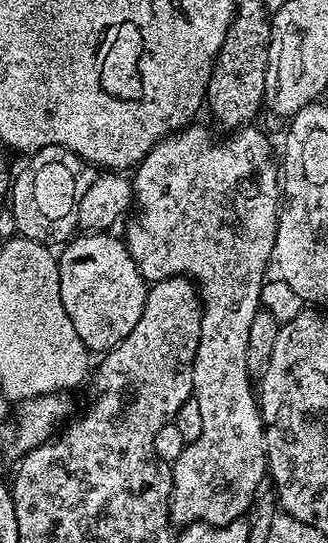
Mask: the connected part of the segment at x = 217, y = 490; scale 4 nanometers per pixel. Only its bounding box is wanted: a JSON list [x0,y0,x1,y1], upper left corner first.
[123,123,279,526]

